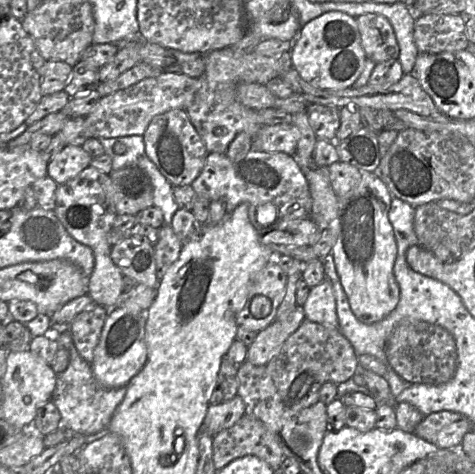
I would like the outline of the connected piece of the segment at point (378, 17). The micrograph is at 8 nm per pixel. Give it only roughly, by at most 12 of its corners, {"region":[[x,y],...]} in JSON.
{"region":[[367,13],[356,18],[366,58],[399,58],[389,20]]}

